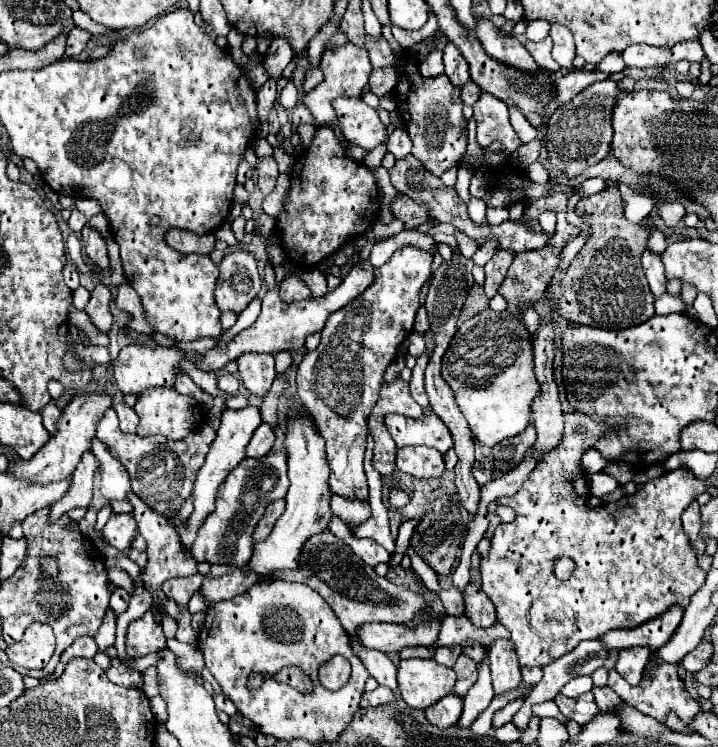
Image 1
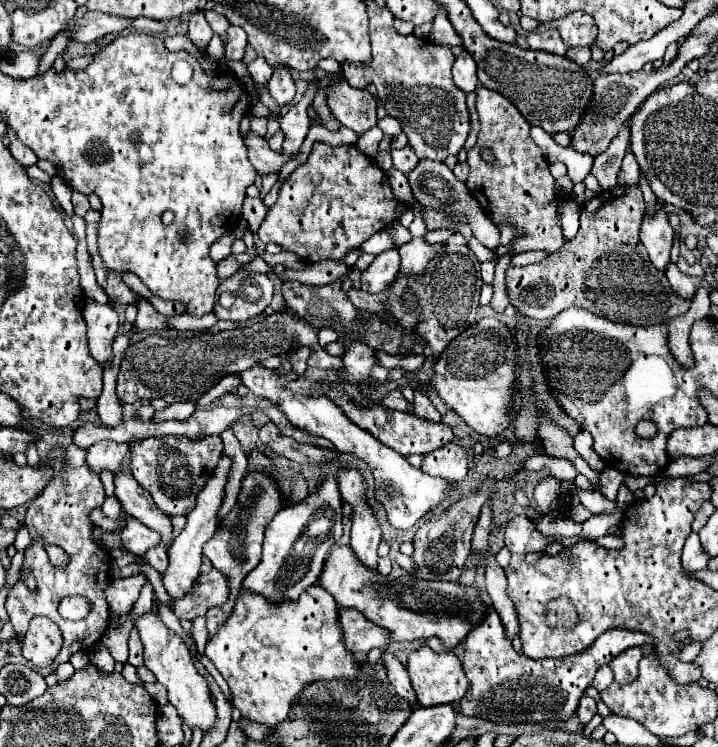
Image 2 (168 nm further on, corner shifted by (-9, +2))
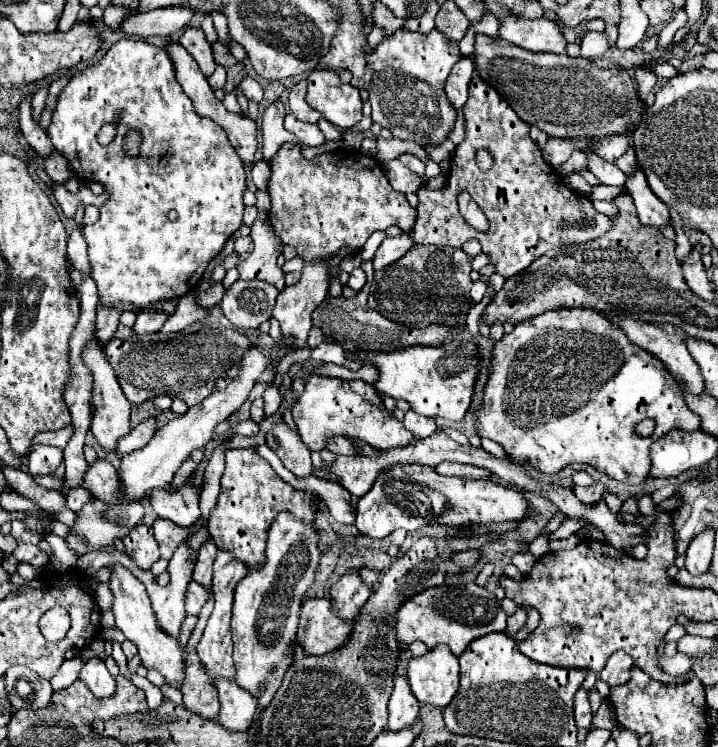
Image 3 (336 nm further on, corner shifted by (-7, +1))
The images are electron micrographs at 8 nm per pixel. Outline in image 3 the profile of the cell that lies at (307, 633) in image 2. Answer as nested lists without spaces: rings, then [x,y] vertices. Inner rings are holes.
[[[217,677],[215,687],[219,689],[221,703],[217,723],[221,723],[229,731],[247,731],[249,725],[255,721],[259,699],[247,689],[239,687],[235,679]]]

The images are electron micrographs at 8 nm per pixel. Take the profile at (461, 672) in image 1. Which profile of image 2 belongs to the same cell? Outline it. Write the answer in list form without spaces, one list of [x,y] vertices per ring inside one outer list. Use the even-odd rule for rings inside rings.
[[[489,608],[483,624],[479,624],[479,628],[475,628],[465,640],[461,664],[469,680],[469,688],[461,700],[461,714],[483,716],[495,724],[545,724],[551,720],[569,720],[575,714],[583,692],[591,686],[597,668],[609,664],[623,650],[645,644],[651,644],[651,636],[641,632],[609,630],[601,634],[593,646],[575,656],[533,660],[513,650],[497,612]]]

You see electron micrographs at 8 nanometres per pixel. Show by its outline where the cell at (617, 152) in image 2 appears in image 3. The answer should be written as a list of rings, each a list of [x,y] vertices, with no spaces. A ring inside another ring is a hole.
[[[635,67],[631,69],[631,75],[637,81],[637,95],[641,97],[641,101],[645,101],[657,83],[657,75],[649,67]]]

